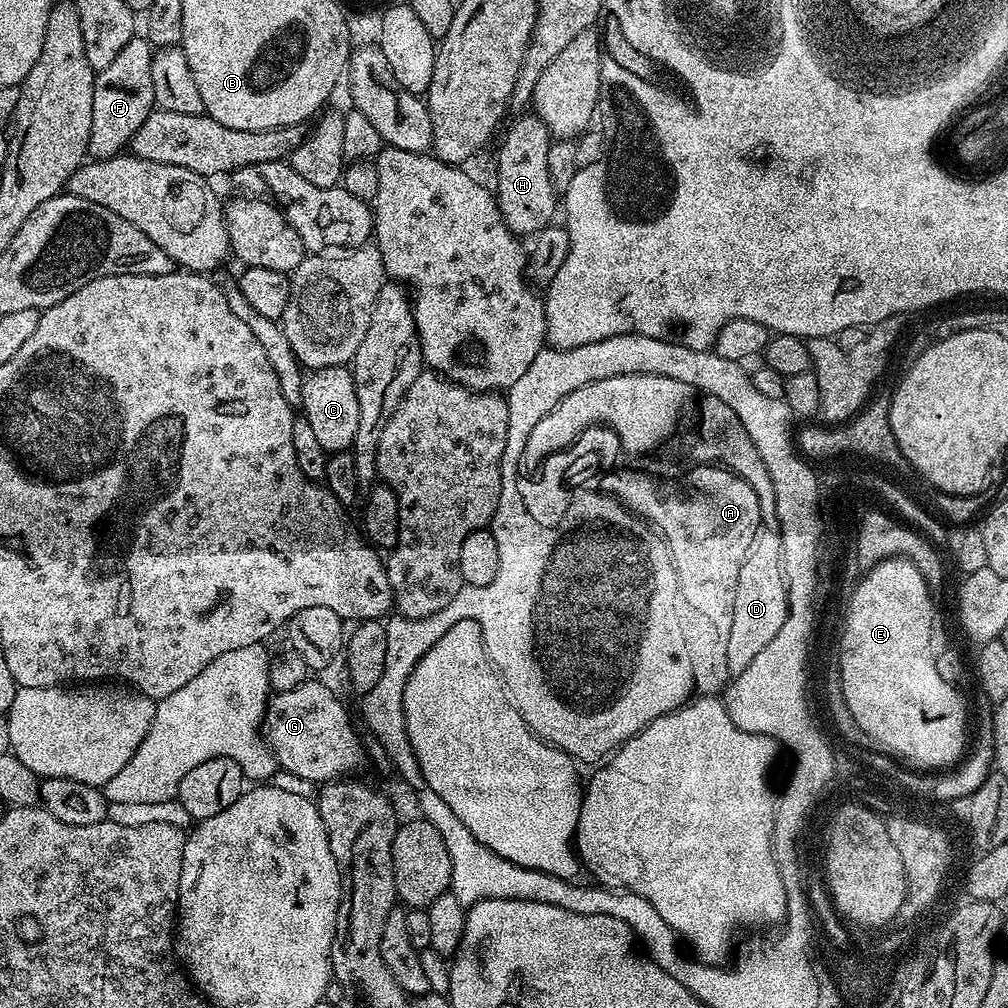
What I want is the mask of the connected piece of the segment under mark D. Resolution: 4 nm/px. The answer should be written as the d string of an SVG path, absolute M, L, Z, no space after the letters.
M752 462L744 469L743 477L758 499L759 524L755 527L753 541L746 550L746 559L738 572L734 594L734 614L731 618L730 637L726 644L726 664L729 677L735 678L746 670L754 657L762 652L778 634L788 613L787 584L784 583L781 562L781 526L778 522L774 484L769 471L760 462Z

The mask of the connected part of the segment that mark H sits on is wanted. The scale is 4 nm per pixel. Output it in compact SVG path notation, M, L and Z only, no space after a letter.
M520 114L512 124L512 129L504 136L504 141L500 144L500 153L496 156L496 188L494 195L496 204L500 208L500 214L506 226L514 234L535 234L542 231L553 223L555 214L558 212L558 193L556 187L550 182L550 170L546 166L546 154L550 154L550 146L553 142L553 135L548 131L546 125L540 121L535 114Z

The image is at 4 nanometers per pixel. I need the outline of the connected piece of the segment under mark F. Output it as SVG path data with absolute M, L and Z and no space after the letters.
M137 34L122 46L122 50L106 66L96 73L94 82L94 110L90 110L90 142L88 156L94 160L105 160L119 156L131 145L138 126L156 108L154 81L150 78L150 62L154 49L147 35Z

